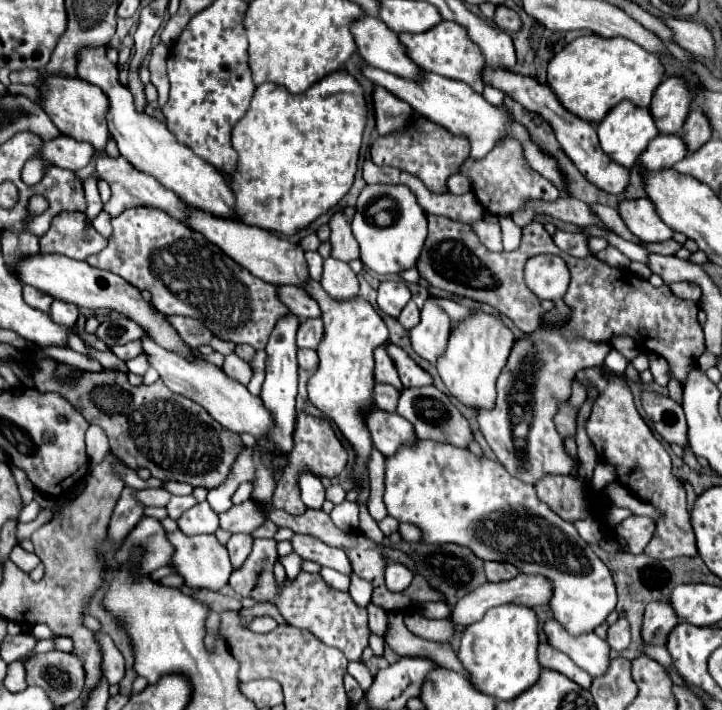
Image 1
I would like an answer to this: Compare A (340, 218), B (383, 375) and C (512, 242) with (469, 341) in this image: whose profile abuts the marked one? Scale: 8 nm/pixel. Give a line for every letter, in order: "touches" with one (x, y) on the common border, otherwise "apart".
A: apart
B: apart
C: apart

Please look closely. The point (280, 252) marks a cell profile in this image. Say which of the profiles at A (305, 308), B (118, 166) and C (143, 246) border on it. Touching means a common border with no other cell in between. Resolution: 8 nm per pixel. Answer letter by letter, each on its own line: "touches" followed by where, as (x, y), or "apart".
A: touches (291, 284)
B: touches (186, 213)
C: touches (230, 256)

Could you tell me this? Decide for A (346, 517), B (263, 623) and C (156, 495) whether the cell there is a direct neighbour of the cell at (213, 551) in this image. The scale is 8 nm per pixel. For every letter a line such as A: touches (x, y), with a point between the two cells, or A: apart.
A: apart
B: apart
C: apart

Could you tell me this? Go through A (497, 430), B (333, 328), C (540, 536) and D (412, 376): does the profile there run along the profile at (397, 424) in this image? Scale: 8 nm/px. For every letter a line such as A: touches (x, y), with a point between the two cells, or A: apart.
A: apart
B: touches (366, 425)
C: touches (401, 446)
D: apart

